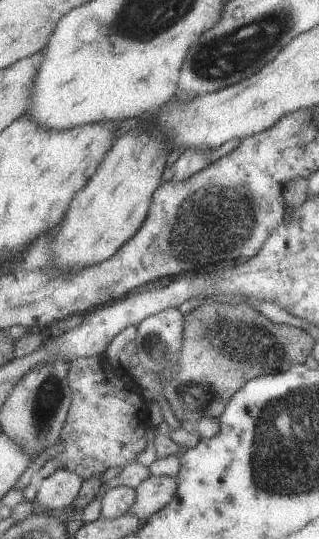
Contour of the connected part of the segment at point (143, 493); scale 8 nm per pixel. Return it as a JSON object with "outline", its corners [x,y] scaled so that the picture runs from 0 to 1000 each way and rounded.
{"outline":[[[470,879],[426,902],[426,924],[392,957],[417,955],[451,968],[549,920],[552,902],[552,889],[542,885]]]}

